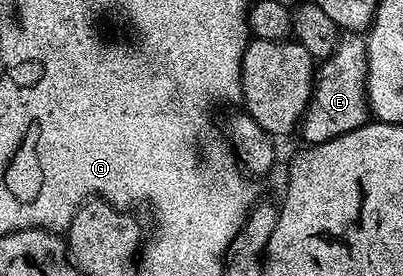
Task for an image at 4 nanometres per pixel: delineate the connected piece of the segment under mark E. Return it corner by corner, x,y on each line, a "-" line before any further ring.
343,35
330,59
321,61
316,72
314,93
300,121
300,133
302,132
307,145
323,144
332,138
348,134
364,126
371,119
370,102
366,98
367,74
366,36

